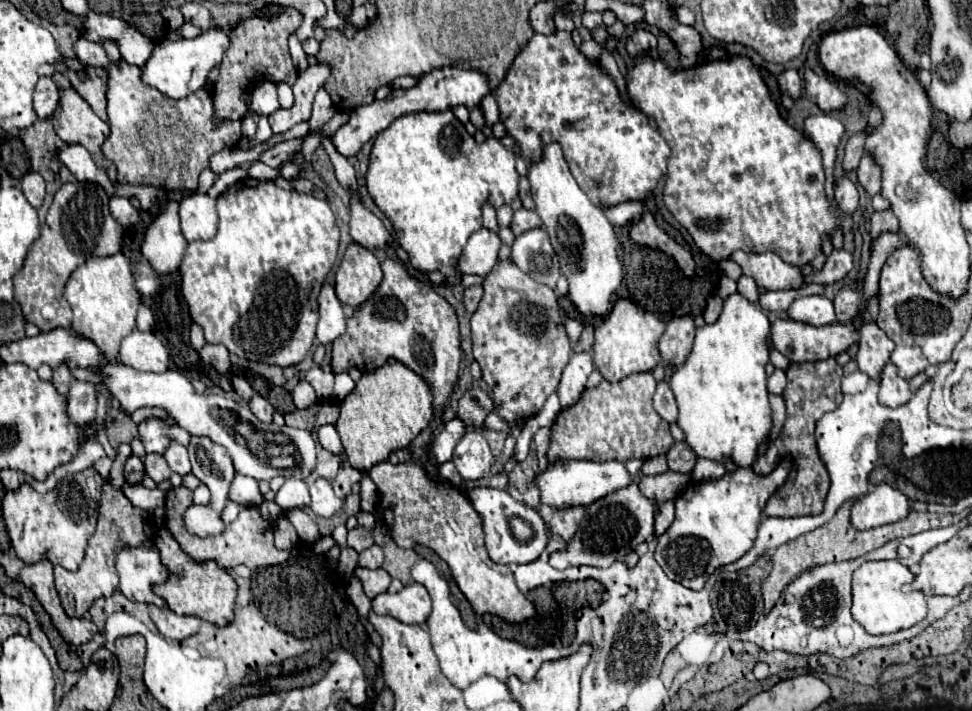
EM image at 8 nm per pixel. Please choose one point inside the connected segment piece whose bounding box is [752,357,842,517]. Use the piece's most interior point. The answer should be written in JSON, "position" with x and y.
{"position":[813,389]}

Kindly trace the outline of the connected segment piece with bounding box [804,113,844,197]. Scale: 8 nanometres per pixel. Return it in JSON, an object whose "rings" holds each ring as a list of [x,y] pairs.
{"rings":[[[822,113],[822,115],[812,115],[804,121],[804,133],[822,151],[822,161],[824,161],[824,171],[826,171],[826,193],[828,197],[834,197],[832,171],[836,163],[836,149],[844,135],[844,125],[834,115]]]}

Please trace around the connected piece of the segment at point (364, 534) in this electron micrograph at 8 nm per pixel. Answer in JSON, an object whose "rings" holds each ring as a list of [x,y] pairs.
{"rings":[[[358,525],[356,529],[348,531],[348,547],[356,549],[358,553],[364,551],[364,549],[368,549],[368,547],[372,547],[372,545],[374,545],[374,541],[372,541],[372,533],[366,531],[364,527]]]}

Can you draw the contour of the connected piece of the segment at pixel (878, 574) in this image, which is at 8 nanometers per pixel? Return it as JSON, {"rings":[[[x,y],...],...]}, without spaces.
{"rings":[[[868,561],[854,571],[852,579],[852,617],[872,635],[896,633],[900,629],[910,629],[926,617],[926,597],[920,591],[908,591],[906,585],[914,581],[914,575],[900,561]]]}

